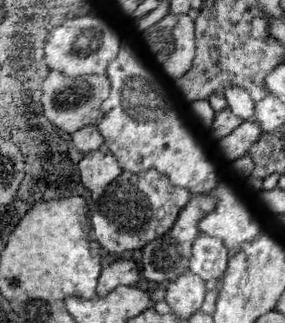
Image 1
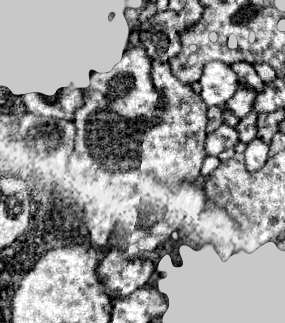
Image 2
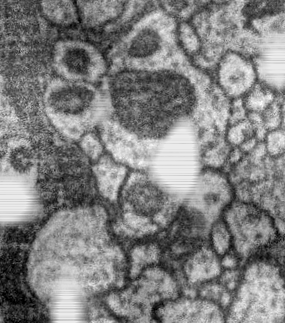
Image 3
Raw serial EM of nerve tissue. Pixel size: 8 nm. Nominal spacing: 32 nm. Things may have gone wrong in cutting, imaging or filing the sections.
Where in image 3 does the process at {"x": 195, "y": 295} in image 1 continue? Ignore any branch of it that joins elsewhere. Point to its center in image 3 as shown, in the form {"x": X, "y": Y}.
{"x": 202, "y": 267}

